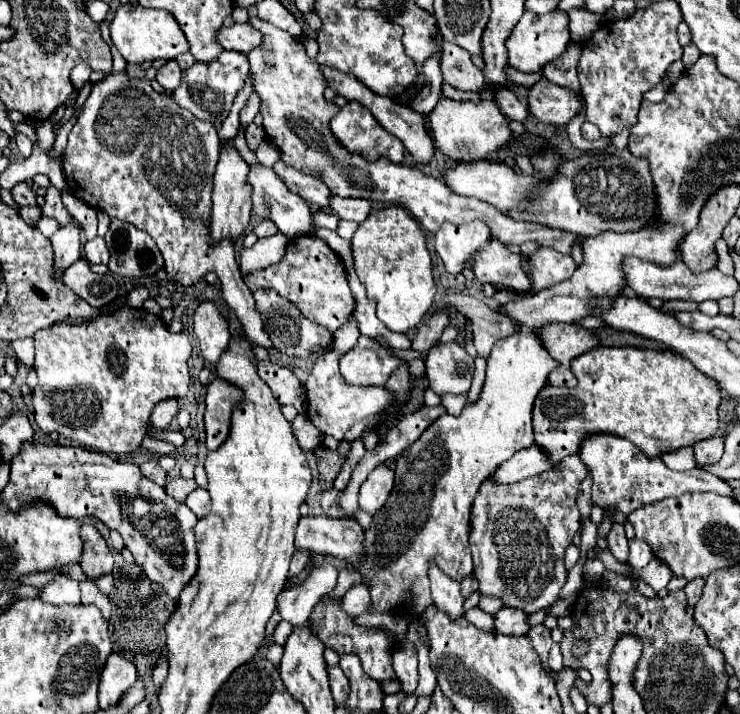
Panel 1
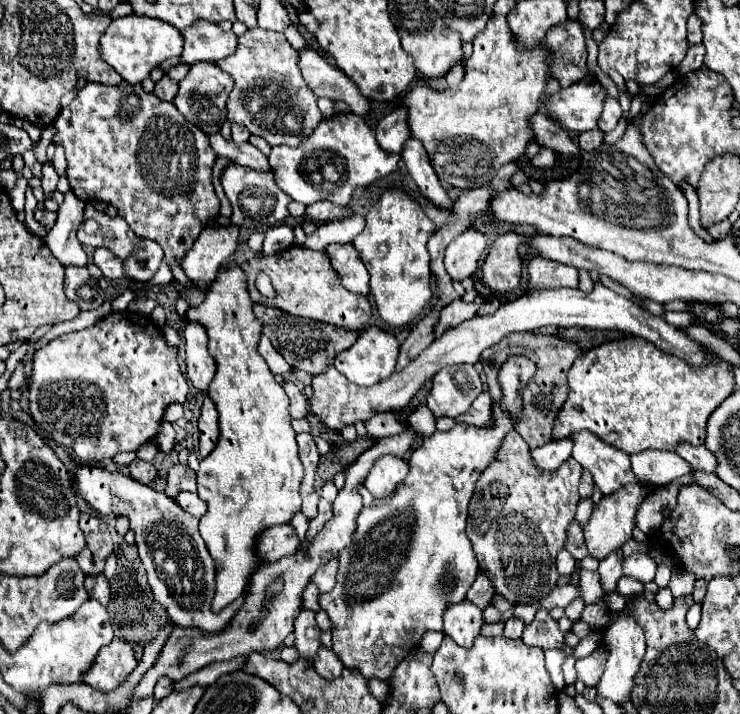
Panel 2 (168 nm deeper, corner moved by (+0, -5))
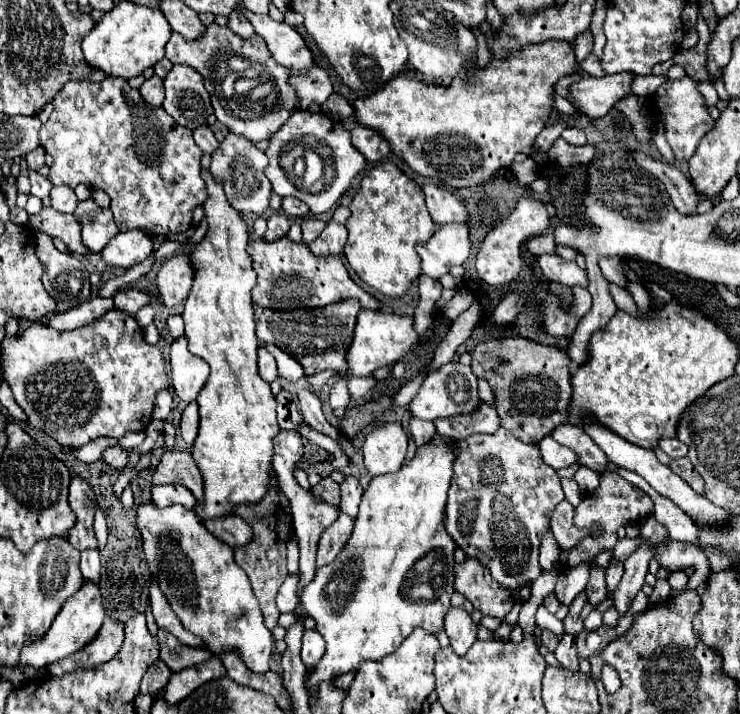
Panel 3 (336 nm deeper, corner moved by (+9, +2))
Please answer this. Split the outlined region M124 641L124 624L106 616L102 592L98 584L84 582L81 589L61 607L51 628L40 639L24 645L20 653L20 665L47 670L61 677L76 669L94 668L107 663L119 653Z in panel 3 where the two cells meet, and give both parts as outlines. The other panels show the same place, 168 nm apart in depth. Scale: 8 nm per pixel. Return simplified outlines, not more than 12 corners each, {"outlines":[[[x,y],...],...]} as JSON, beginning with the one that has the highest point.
{"outlines":[[[84,582],[51,628],[24,645],[34,669],[74,655],[106,616],[98,584]],[[105,616],[93,640],[74,655],[51,663],[61,677],[94,668],[121,650],[124,624]]]}

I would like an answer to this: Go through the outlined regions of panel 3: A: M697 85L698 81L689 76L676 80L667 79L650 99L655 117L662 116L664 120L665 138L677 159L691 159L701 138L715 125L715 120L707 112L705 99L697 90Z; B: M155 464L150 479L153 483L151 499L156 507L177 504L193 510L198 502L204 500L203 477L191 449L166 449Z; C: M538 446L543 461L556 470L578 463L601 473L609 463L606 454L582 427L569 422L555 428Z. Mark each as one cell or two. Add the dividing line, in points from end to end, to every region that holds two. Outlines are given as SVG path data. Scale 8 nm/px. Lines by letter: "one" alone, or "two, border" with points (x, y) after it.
A: one
B: two, border (153, 486), (170, 482), (182, 484), (198, 501)
C: two, border (549, 436), (567, 446), (578, 457), (578, 462)

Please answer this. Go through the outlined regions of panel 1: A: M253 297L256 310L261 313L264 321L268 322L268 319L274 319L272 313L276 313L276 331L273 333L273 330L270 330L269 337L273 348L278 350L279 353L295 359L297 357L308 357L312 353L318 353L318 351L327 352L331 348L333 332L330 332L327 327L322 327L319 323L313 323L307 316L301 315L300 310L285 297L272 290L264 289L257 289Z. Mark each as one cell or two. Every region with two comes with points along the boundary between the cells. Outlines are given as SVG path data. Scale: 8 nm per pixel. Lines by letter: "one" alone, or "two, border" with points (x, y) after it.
A: one

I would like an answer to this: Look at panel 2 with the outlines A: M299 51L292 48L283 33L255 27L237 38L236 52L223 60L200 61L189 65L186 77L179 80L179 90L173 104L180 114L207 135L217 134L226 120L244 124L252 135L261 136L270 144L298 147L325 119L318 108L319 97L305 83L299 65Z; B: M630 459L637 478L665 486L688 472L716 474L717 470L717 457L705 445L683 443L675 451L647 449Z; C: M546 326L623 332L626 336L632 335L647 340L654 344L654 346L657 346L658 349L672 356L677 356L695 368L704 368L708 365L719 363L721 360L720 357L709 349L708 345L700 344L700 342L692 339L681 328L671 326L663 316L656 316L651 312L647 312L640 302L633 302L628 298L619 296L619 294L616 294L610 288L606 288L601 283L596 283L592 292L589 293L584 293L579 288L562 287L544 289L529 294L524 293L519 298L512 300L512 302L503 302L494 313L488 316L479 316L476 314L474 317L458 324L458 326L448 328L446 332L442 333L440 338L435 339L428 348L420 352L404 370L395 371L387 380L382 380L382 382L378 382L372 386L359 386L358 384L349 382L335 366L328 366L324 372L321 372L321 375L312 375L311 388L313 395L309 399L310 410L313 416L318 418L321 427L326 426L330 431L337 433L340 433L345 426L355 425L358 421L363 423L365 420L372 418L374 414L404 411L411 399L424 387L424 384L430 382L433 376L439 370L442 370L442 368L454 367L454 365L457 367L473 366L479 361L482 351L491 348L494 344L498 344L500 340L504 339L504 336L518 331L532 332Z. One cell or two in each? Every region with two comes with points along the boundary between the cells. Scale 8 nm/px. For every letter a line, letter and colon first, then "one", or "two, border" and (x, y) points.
A: two, border (215, 61), (232, 78), (232, 88), (228, 93), (225, 103), (227, 119)
B: two, border (675, 450), (685, 460), (693, 470)
C: one

